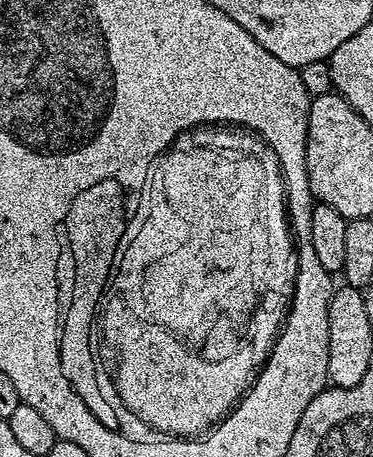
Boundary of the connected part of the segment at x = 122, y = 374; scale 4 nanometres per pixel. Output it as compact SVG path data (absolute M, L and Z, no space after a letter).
M205 127L203 132L190 135L180 141L175 150L169 150L167 155L157 159L140 184L142 195L139 215L122 239L122 249L113 274L110 302L107 313L104 314L102 338L105 346L114 354L118 383L121 386L120 396L154 426L155 432L195 433L202 427L214 425L214 419L226 412L230 402L242 398L257 381L262 363L274 348L280 320L284 318L284 309L288 306L292 280L298 276L299 248L296 243L294 247L294 239L290 236L292 224L284 217L282 182L270 183L270 155L264 141L257 140L252 135L245 135L242 131L229 135L222 129Z

